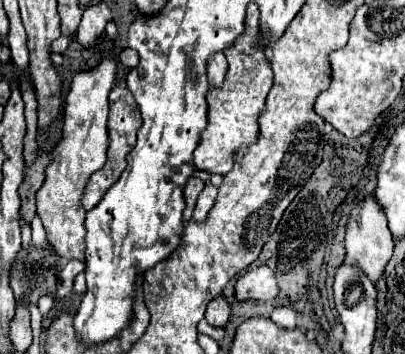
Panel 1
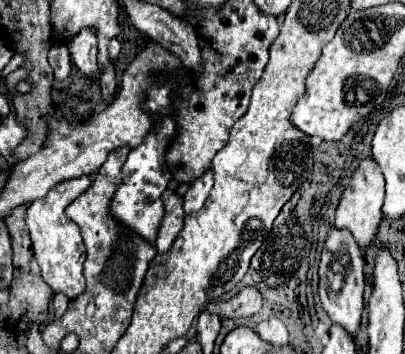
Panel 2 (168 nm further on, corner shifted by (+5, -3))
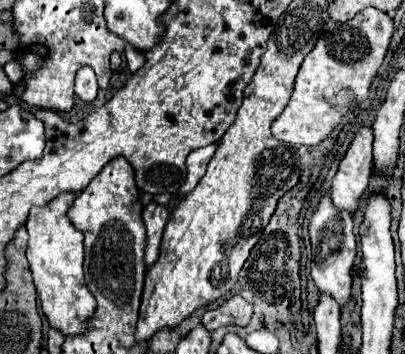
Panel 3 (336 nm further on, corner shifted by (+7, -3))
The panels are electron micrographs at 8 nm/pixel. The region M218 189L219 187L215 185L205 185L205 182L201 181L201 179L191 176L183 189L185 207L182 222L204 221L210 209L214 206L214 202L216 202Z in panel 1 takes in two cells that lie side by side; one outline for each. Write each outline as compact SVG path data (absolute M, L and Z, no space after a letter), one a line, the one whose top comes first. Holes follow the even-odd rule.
M192 176L190 177L186 185L184 185L183 196L185 201L185 207L182 214L183 223L188 223L188 221L192 220L194 206L196 206L198 195L200 194L200 192L202 192L204 186L204 181L201 181L201 179L196 179Z
M211 184L204 186L204 189L202 189L202 192L198 195L196 206L194 206L194 212L192 214L193 221L204 221L210 209L214 206L214 202L216 202L218 189L219 187Z

